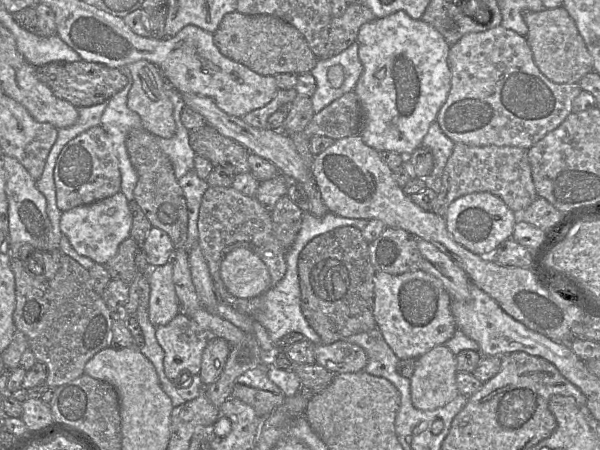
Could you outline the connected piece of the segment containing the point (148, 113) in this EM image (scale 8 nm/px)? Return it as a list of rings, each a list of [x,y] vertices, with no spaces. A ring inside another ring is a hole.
[[[139,60],[127,65],[133,85],[127,96],[127,106],[141,118],[143,128],[155,136],[172,138],[176,133],[174,106],[169,97],[169,85],[161,69],[150,61]]]

